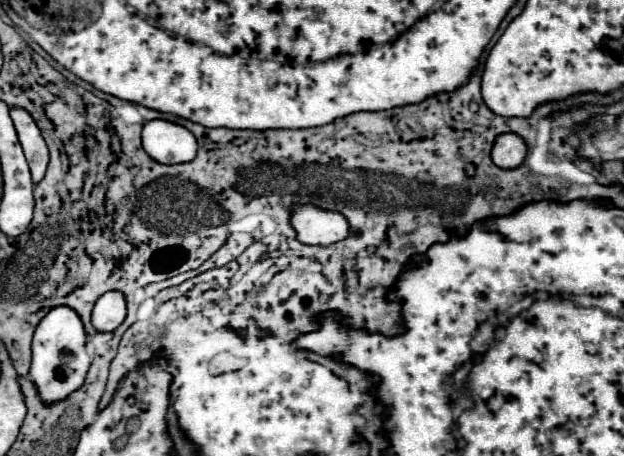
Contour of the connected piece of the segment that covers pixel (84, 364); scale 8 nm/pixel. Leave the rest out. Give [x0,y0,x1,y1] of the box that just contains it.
[31,307,91,403]

